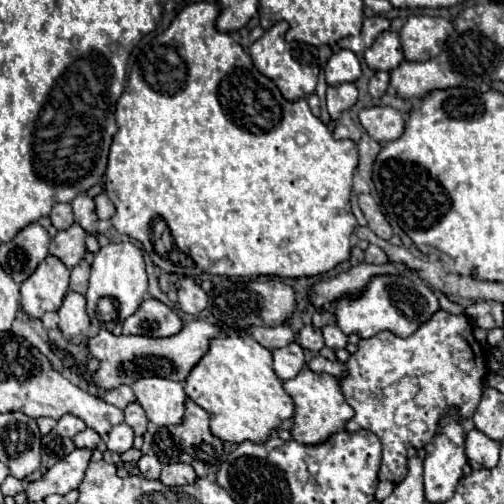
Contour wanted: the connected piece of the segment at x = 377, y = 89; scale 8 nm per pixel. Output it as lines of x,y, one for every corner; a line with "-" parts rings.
376,72
372,78
370,78
370,84
368,84
368,90
370,90
370,96
372,98
382,98
386,88
390,84
390,74
388,72

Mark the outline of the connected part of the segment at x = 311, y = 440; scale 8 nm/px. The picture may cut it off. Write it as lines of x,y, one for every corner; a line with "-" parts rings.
304,366
294,378
284,382
284,390
294,400
294,426
290,430
292,438
300,444
320,444
330,438
334,432
344,430
346,422
354,416
350,404
346,404
340,384
330,374
316,374
308,366

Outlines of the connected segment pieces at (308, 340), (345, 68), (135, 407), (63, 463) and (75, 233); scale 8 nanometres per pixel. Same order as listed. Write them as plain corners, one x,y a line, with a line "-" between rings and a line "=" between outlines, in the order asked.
304,326
298,334
298,342
302,348
308,348
312,352
318,352
324,348
322,332
320,332
320,328
314,328
314,326
=
340,50
332,54
332,58
326,64
326,82
328,86
338,86
344,82
356,82
362,76
360,60
352,50
=
132,402
124,408
124,422
134,430
136,436
144,436
146,428
148,428
146,412
142,410
142,406
138,402
=
76,448
70,456
54,464
54,468
48,468
40,480
34,480
28,484
26,488
28,502
38,502
50,494
66,494
68,490
78,488
88,468
90,456
92,456
92,450
=
72,224
68,230
58,232
50,242
50,256
58,256
58,260
62,260
72,270
86,252
84,236
86,232
78,224

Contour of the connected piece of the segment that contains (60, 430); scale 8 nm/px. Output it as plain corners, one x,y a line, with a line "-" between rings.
62,416
58,422
56,422
56,434
58,436
66,436
66,438
74,438
78,432
82,432
86,428
86,424
82,420
78,420
76,416

